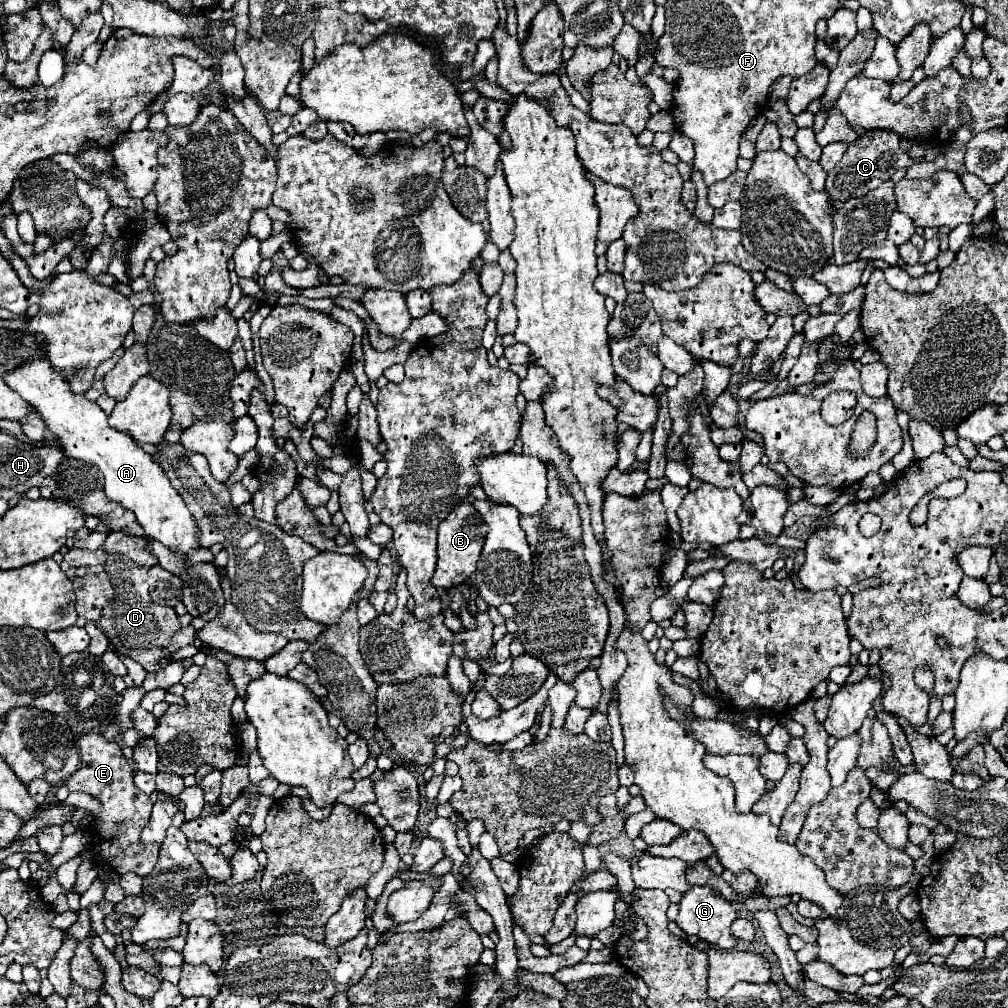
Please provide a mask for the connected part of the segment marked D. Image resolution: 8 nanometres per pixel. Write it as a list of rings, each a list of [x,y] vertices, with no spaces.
[[[109,532],[103,546],[99,546],[95,552],[83,548],[71,548],[61,562],[61,570],[69,576],[77,594],[77,614],[85,620],[91,620],[97,628],[101,628],[117,652],[133,658],[147,672],[157,672],[169,664],[167,644],[171,636],[181,628],[175,610],[153,604],[153,600],[149,598],[147,572],[157,564],[159,562],[151,552],[149,542],[143,536],[129,536],[125,532]]]

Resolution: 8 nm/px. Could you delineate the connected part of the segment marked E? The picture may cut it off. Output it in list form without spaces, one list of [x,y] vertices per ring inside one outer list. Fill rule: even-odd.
[[[89,732],[79,738],[79,770],[67,778],[69,792],[87,792],[103,804],[103,812],[99,818],[93,820],[91,830],[91,850],[97,862],[111,866],[117,874],[139,874],[147,876],[159,854],[157,844],[141,844],[139,834],[147,826],[151,816],[151,800],[133,784],[131,768],[121,752],[117,742],[105,742],[99,732]]]

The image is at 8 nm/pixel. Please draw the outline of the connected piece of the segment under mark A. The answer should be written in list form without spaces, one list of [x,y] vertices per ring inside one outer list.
[[[33,358],[25,366],[11,370],[9,374],[5,374],[5,382],[23,400],[37,408],[53,436],[63,442],[63,450],[69,458],[83,460],[101,470],[105,478],[107,498],[131,510],[137,516],[137,522],[145,530],[147,538],[163,542],[163,546],[183,556],[187,556],[191,550],[201,548],[201,532],[197,528],[197,522],[187,510],[181,494],[171,486],[161,466],[157,466],[151,454],[147,454],[131,434],[119,432],[117,428],[109,426],[107,414],[99,408],[97,402],[87,400],[83,394],[73,394],[65,378],[57,370],[53,370],[47,358]]]

